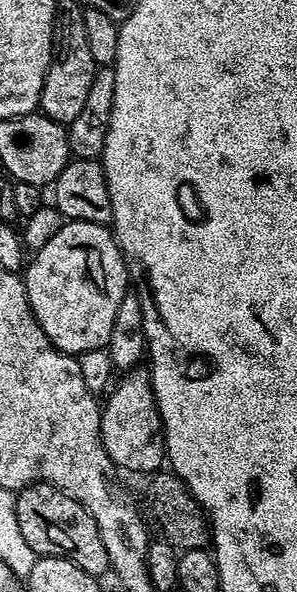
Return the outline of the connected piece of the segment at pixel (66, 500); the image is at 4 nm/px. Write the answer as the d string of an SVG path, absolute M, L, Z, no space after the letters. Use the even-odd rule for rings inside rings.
M34 482L32 486L24 486L16 495L19 528L23 531L23 538L39 556L50 558L69 558L83 572L94 576L110 573L107 548L103 548L103 536L99 536L99 528L83 508L72 496L57 486L48 486L45 482Z

